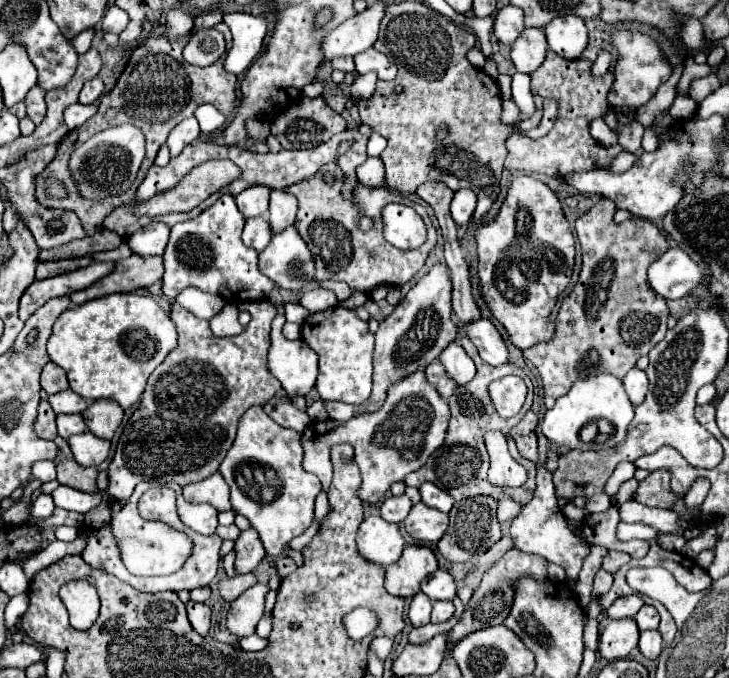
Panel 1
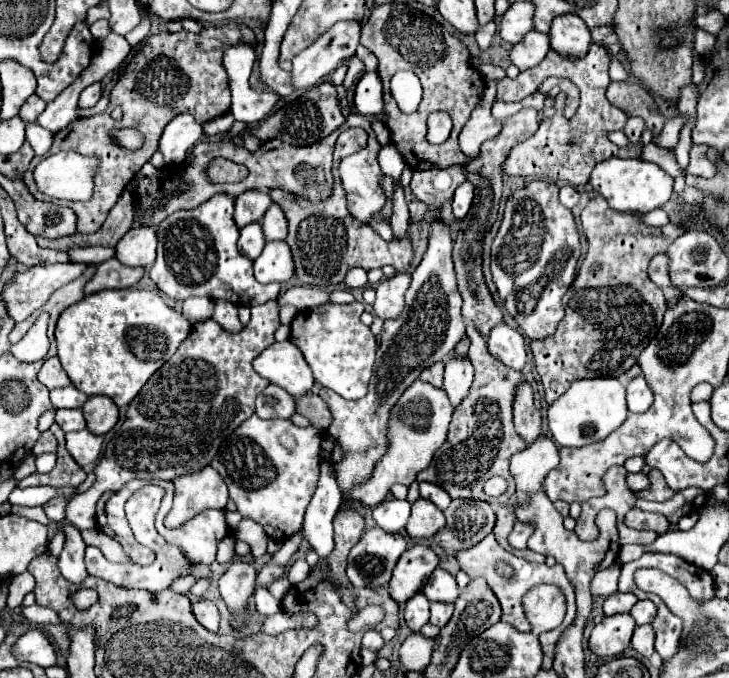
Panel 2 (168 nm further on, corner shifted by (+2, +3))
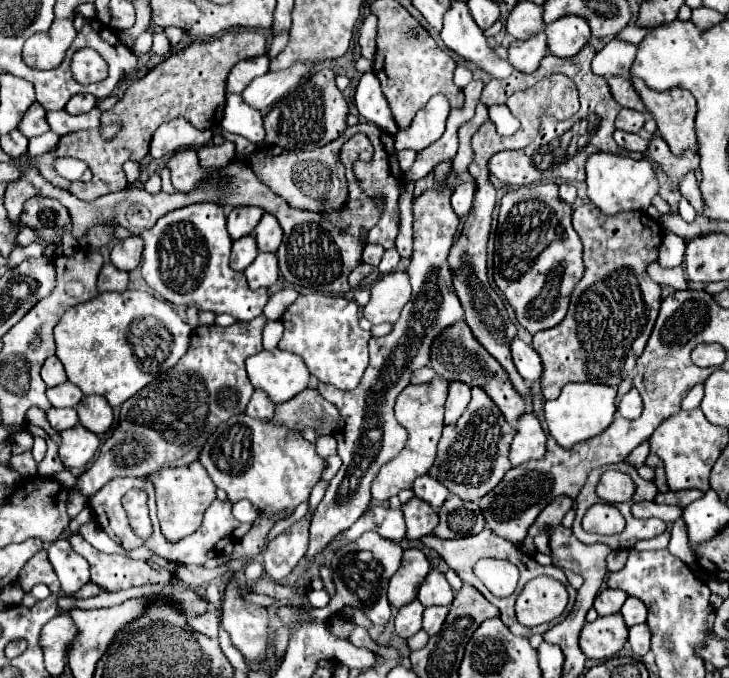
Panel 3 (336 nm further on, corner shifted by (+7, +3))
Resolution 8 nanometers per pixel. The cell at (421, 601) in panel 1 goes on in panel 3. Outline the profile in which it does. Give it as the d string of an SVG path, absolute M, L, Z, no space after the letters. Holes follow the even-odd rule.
M418 600L402 606L396 614L396 634L402 638L410 638L412 634L416 634L422 628L422 612L424 606Z

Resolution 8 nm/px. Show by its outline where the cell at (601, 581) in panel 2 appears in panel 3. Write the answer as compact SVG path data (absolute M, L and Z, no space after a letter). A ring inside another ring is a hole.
M614 550L610 556L608 556L608 560L606 560L606 568L608 568L608 572L618 572L618 570L622 570L624 568L624 564L626 564L626 558L628 558L628 550Z

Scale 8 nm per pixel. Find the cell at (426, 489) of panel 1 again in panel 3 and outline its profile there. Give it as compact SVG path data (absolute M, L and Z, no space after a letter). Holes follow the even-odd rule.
M420 476L418 480L414 480L412 490L416 492L416 496L420 500L428 502L434 510L438 510L444 504L444 500L448 498L448 490L438 480L434 480L430 476Z

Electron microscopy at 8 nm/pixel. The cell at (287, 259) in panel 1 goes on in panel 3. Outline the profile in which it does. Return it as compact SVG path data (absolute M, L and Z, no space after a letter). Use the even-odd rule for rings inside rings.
M260 252L256 256L256 260L252 262L252 266L248 266L248 270L244 270L244 274L246 274L248 284L250 284L252 290L256 290L256 288L270 288L280 276L276 254Z

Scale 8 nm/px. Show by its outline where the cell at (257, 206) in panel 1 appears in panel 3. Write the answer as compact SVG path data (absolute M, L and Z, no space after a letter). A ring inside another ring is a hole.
M236 206L228 214L228 232L232 240L238 240L242 236L248 236L254 232L256 224L262 218L262 208L260 206Z

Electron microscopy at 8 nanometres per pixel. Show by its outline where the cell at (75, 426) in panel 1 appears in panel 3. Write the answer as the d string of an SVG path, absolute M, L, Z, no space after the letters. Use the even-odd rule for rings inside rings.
M50 408L48 410L48 422L56 432L62 432L66 428L74 428L78 424L78 414L74 408Z

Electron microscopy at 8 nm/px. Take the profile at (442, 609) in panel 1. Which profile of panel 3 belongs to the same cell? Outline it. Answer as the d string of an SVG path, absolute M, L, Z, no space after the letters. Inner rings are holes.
M430 606L424 610L424 630L432 636L432 634L438 634L444 620L446 620L446 614L448 614L448 608L446 606Z

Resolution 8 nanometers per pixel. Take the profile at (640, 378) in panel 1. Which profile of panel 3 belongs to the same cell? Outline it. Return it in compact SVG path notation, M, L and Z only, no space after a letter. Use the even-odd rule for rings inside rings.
M632 388L628 394L622 396L618 412L624 418L630 418L630 420L634 420L634 418L638 418L642 414L642 398L640 398L640 394L638 394L636 388Z

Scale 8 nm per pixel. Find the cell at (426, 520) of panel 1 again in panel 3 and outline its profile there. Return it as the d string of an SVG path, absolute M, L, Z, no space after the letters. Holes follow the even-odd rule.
M412 498L410 502L402 504L402 512L406 518L406 538L418 540L426 534L432 534L438 526L438 514L434 508L430 508L424 500Z

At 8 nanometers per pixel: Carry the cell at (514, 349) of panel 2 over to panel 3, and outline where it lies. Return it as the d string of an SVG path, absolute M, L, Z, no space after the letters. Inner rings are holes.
M516 336L514 342L510 344L510 352L512 352L514 366L518 368L518 374L520 374L528 384L540 378L540 374L542 374L542 362L540 362L538 352L536 352L532 346L524 344L524 342Z

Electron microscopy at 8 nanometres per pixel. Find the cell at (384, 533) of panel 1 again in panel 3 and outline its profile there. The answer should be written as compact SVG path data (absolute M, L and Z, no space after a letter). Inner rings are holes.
M366 532L358 540L336 550L330 564L332 578L336 584L336 594L326 606L326 610L330 614L338 614L344 606L356 606L370 618L372 624L386 626L390 618L390 602L386 598L386 588L388 588L388 580L400 566L402 552L404 550L400 544L386 540L376 532Z

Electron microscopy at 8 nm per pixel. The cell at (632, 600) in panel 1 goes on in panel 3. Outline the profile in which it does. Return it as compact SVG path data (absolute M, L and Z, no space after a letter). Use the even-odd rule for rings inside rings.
M606 588L602 590L596 600L594 600L594 608L600 616L610 616L610 614L616 614L620 612L622 604L626 602L628 594L624 590L612 590L612 588Z

